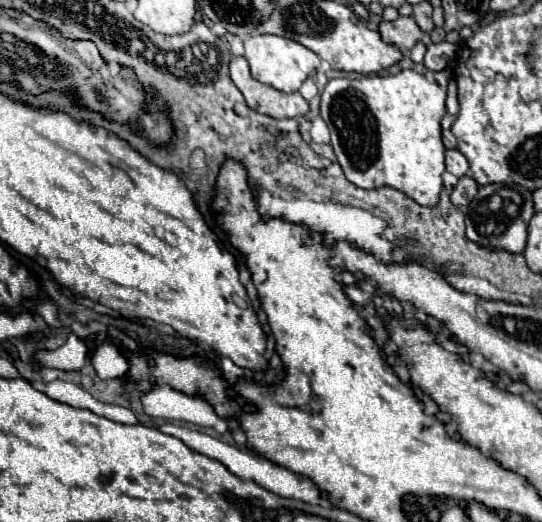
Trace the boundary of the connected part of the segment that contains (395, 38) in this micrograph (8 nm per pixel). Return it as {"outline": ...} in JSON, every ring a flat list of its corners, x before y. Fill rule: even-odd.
{"outline":[[399,16,399,18,393,20,393,22,385,22,385,20,383,20,383,22,379,24,379,32,381,32,381,36,385,38,385,42,397,44,403,52,409,52,409,50,415,46,415,42,427,38,427,36,421,32,421,28,417,26,417,22,413,22,411,16]]}

